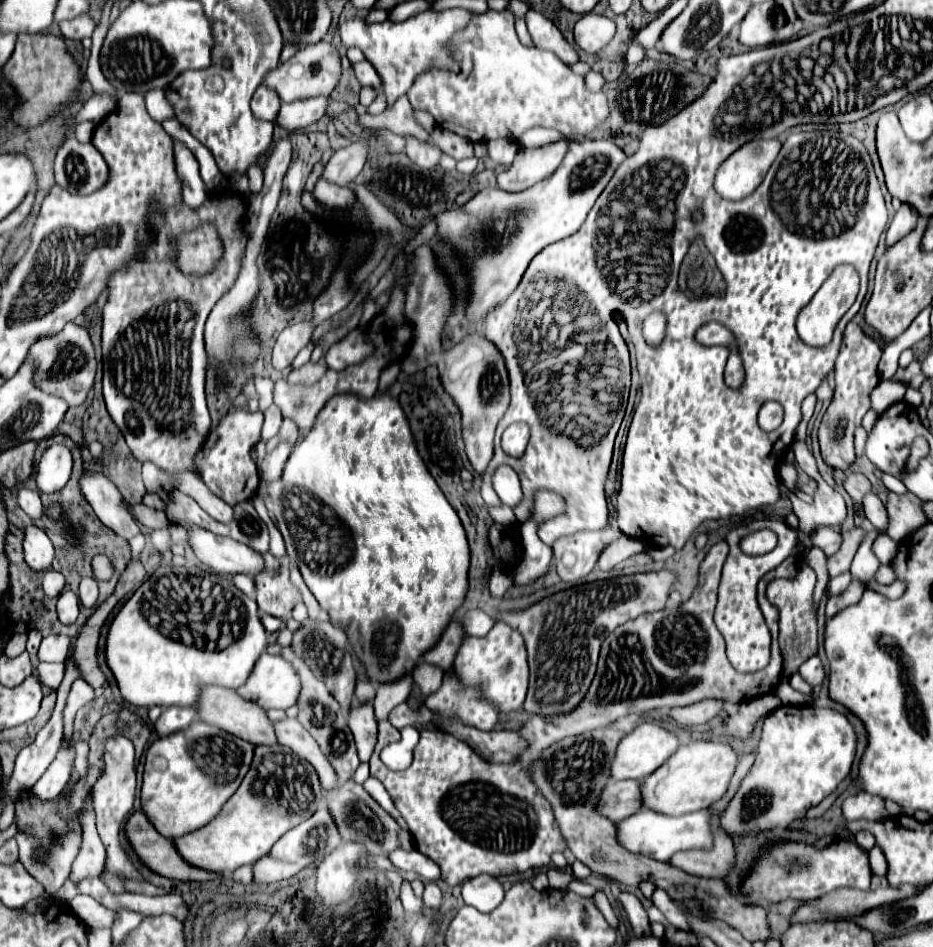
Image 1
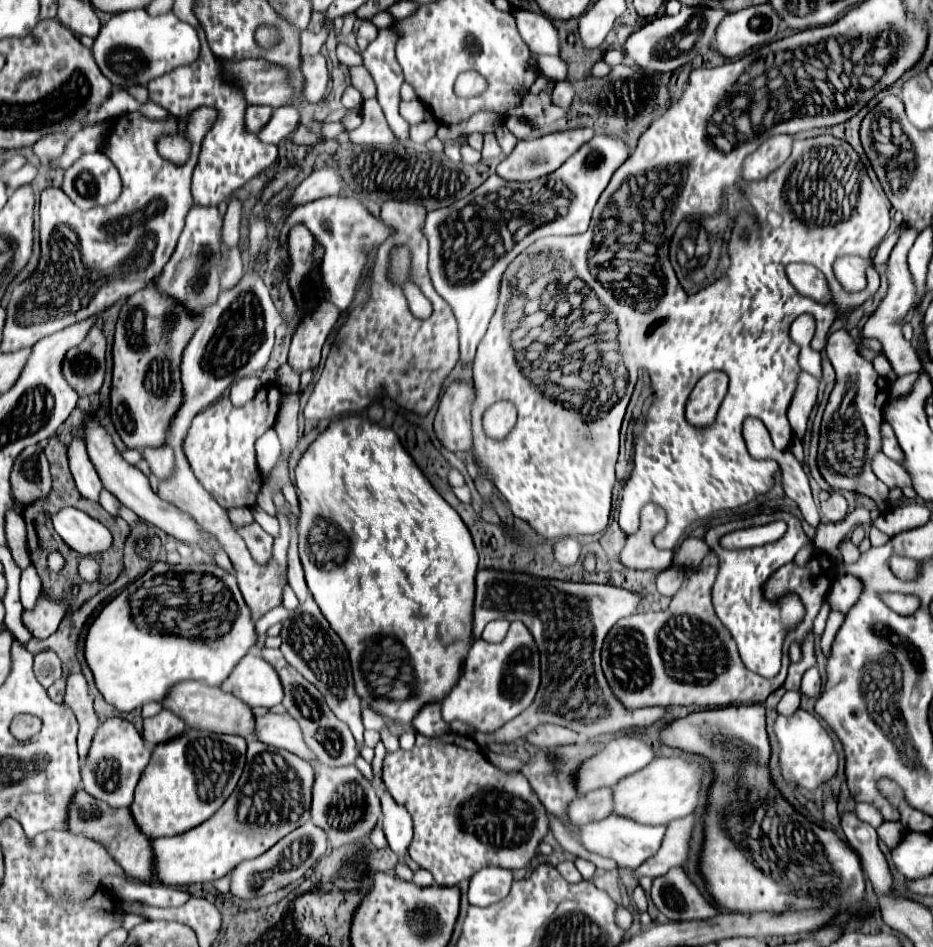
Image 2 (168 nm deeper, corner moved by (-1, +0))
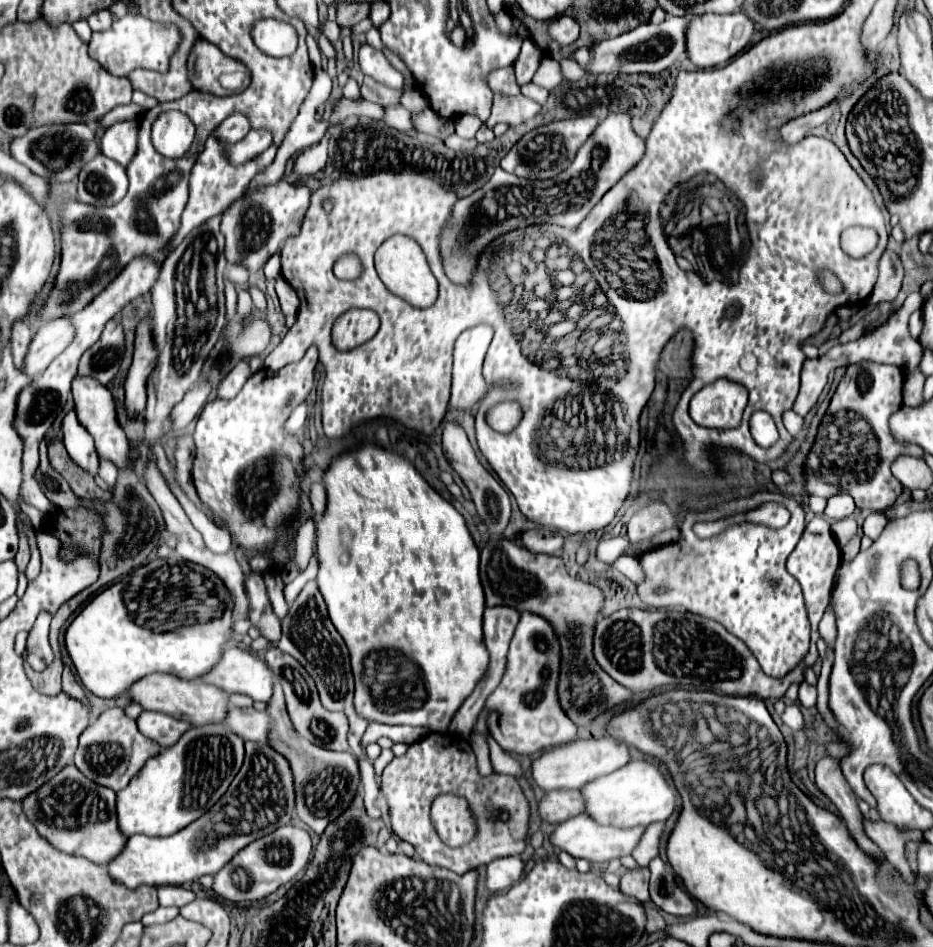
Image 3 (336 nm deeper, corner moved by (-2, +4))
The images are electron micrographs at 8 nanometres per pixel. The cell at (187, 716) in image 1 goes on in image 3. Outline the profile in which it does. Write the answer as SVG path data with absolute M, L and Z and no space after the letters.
M144 711L138 717L138 729L142 735L154 739L162 749L166 745L172 745L178 741L178 737L188 729L186 721L178 721L166 713L156 713L156 711Z

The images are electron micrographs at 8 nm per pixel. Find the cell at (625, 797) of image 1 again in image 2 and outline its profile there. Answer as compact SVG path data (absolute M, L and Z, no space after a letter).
M597 789L587 795L579 795L577 801L573 801L573 805L569 805L569 821L573 821L573 825L581 827L581 825L609 817L611 809L613 809L611 789Z

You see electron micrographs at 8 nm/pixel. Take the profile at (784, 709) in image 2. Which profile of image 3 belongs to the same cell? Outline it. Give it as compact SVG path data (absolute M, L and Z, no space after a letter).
M796 703L786 705L784 713L782 713L782 721L792 729L792 731L800 731L804 727L804 719L802 719L802 711Z

